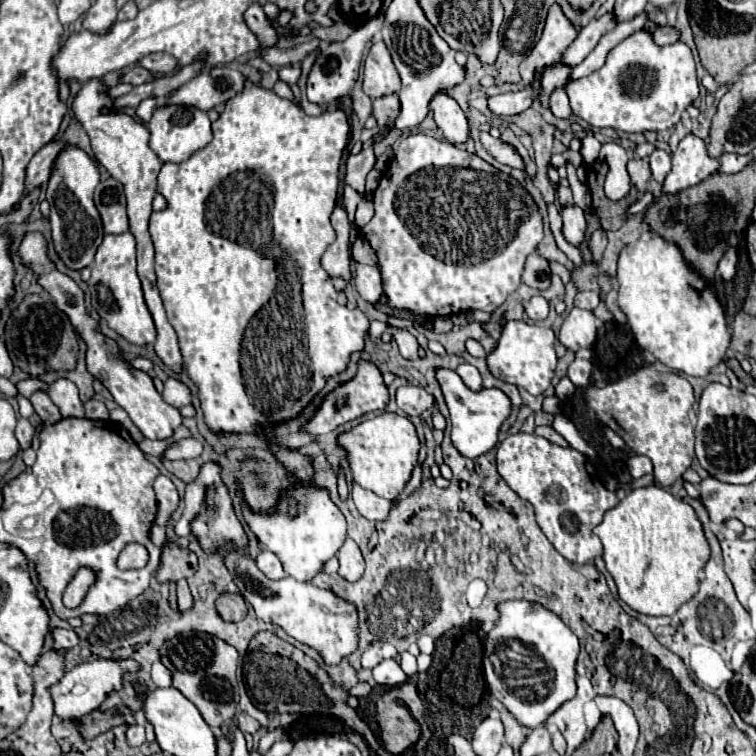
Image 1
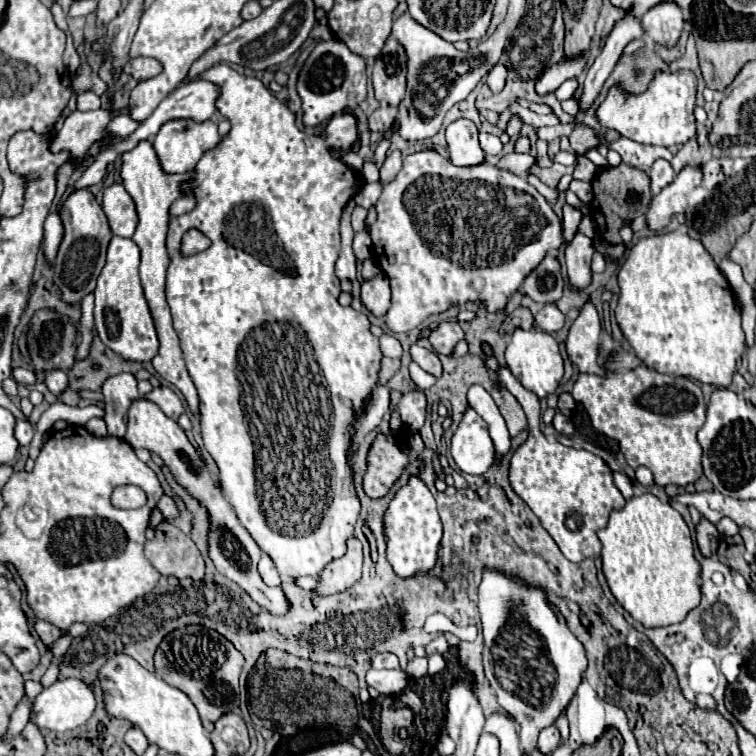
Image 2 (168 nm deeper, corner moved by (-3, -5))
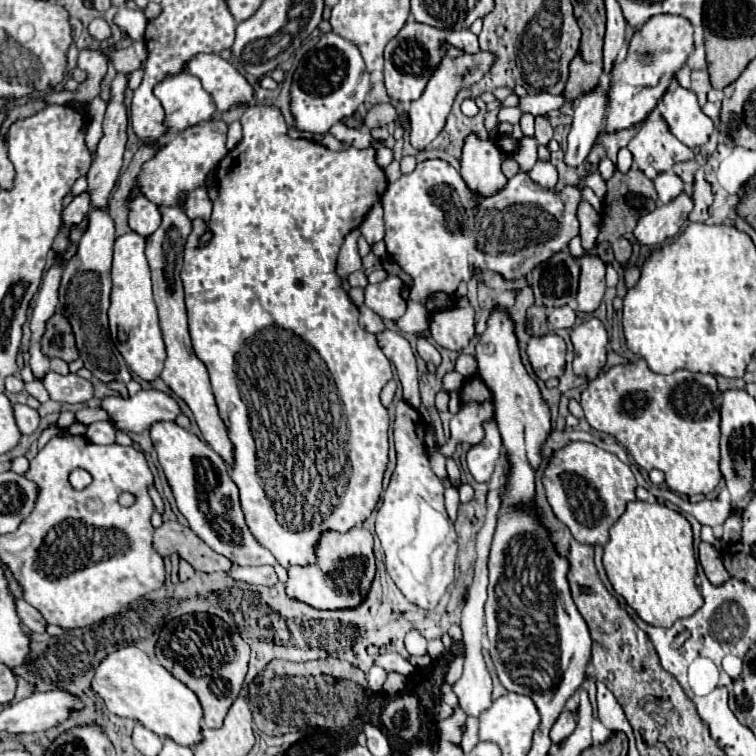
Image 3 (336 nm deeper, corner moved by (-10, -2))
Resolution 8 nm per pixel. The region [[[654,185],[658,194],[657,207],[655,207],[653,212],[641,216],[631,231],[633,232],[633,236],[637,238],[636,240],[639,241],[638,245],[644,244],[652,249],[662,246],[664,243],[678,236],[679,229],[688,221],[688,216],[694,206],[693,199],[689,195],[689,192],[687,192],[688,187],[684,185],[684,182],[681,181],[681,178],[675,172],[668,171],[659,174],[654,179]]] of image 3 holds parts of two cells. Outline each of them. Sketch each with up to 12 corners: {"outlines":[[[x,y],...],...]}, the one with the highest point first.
{"outlines":[[[673,171],[654,179],[657,205],[669,204],[688,190]],[[684,191],[641,216],[631,231],[653,249],[674,239],[693,206]]]}

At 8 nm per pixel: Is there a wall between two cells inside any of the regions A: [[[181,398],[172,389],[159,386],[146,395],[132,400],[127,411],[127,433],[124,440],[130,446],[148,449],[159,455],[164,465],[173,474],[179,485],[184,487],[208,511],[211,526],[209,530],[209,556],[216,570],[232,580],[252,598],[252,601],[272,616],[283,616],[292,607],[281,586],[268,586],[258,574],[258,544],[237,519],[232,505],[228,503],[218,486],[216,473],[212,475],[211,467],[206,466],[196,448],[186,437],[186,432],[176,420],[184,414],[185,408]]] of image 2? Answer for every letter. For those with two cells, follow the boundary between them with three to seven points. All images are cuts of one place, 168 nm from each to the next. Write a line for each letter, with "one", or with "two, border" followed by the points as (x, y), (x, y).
A: two, border (142, 397), (151, 400), (167, 416), (175, 420)

